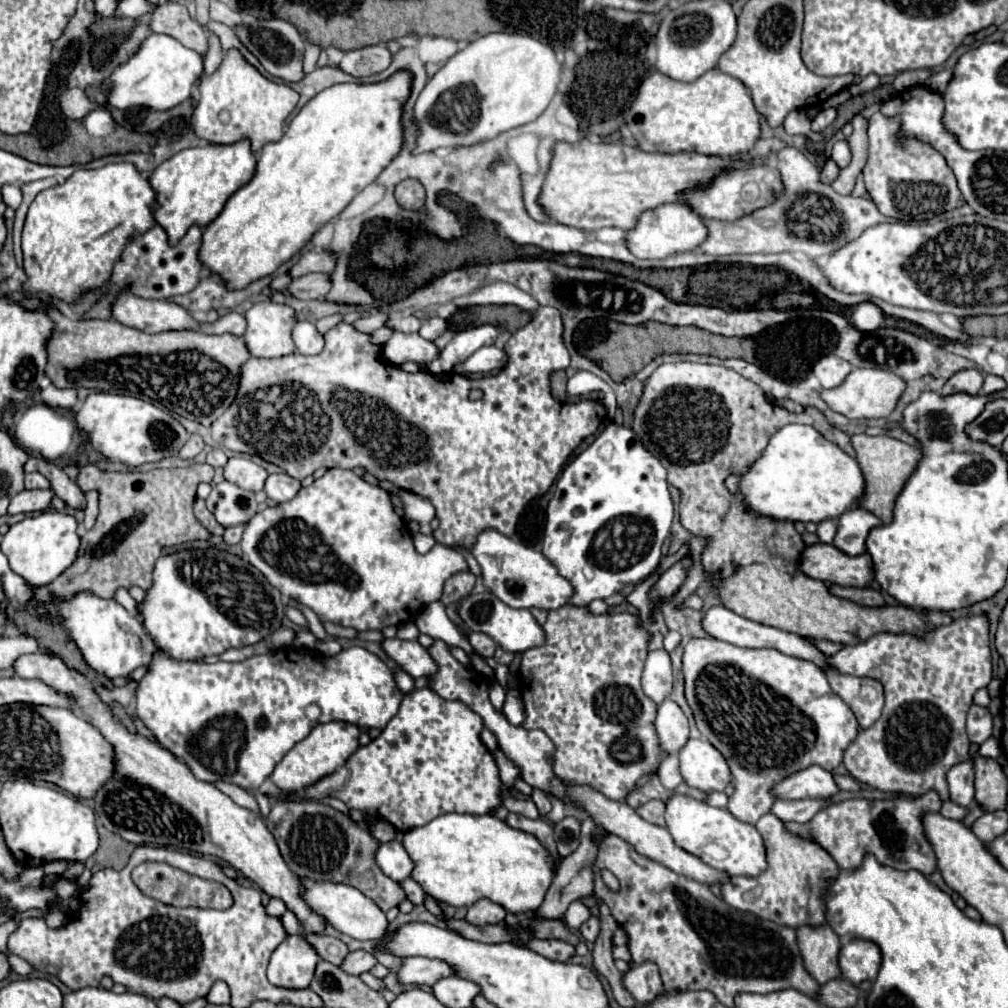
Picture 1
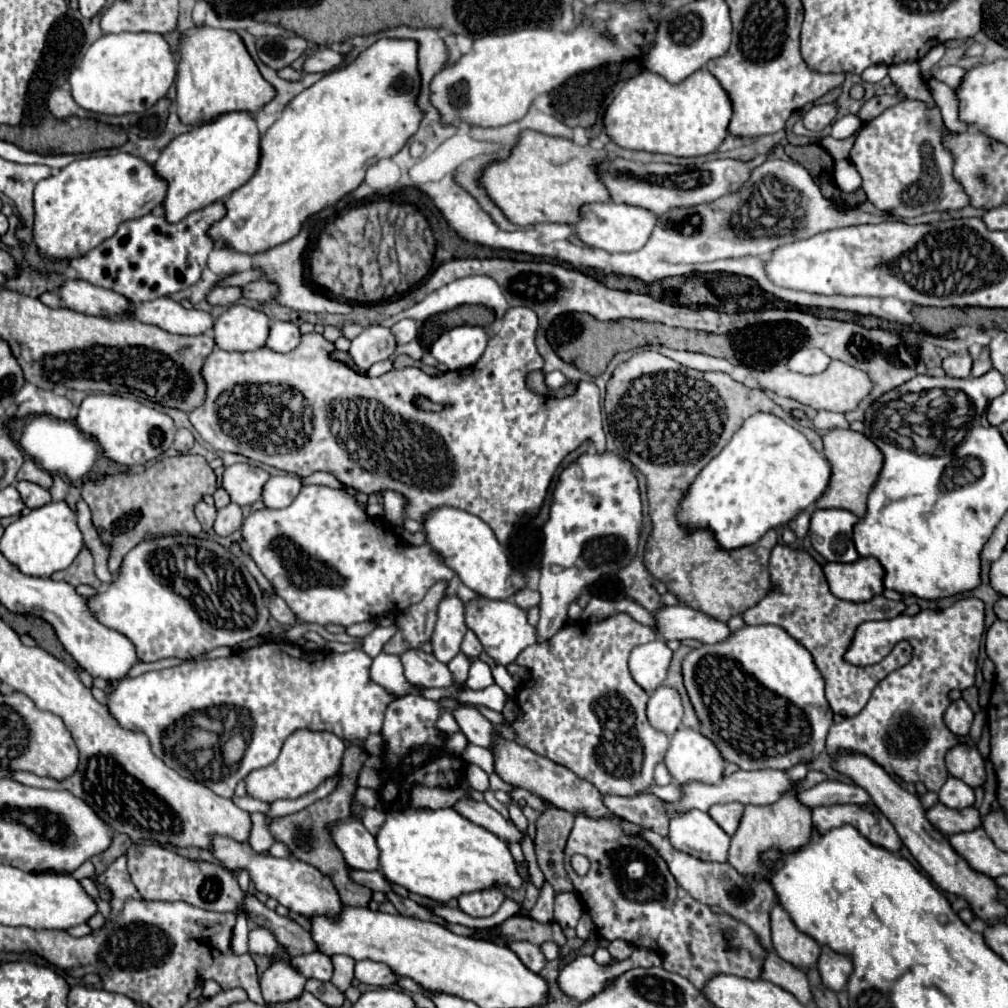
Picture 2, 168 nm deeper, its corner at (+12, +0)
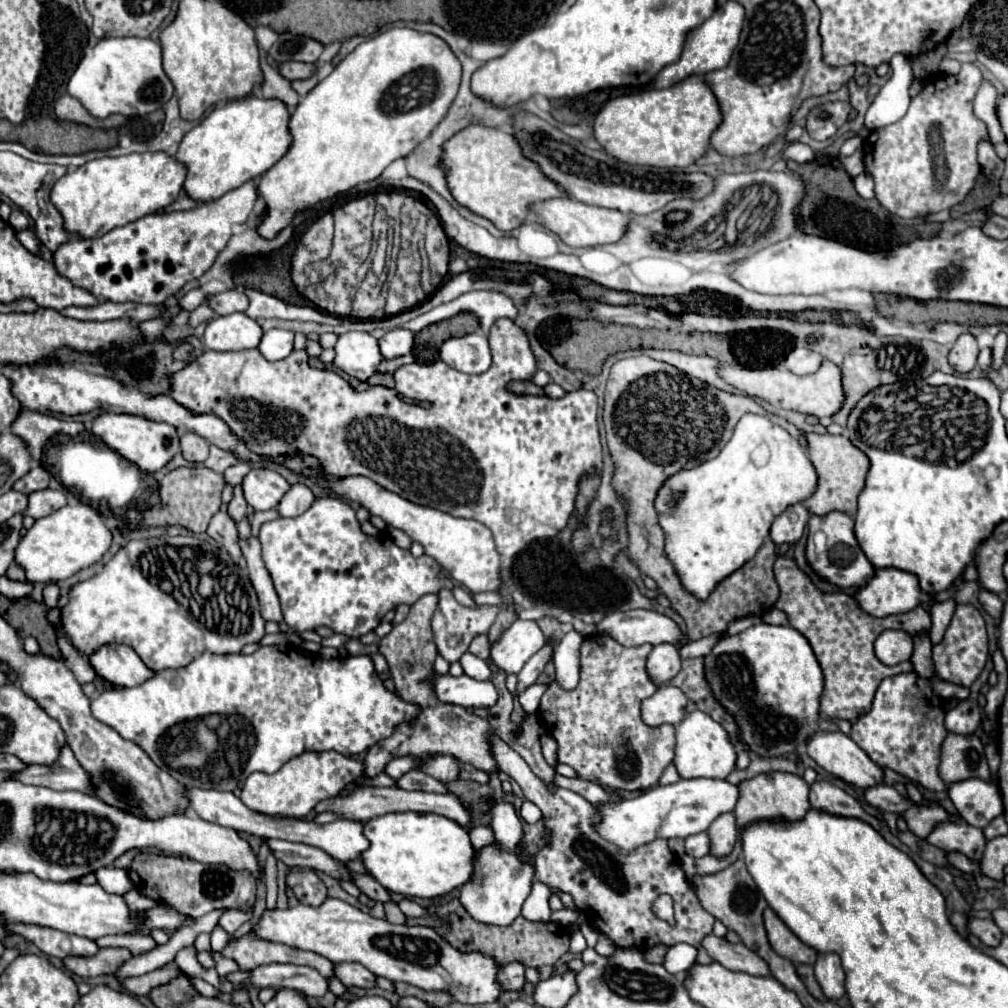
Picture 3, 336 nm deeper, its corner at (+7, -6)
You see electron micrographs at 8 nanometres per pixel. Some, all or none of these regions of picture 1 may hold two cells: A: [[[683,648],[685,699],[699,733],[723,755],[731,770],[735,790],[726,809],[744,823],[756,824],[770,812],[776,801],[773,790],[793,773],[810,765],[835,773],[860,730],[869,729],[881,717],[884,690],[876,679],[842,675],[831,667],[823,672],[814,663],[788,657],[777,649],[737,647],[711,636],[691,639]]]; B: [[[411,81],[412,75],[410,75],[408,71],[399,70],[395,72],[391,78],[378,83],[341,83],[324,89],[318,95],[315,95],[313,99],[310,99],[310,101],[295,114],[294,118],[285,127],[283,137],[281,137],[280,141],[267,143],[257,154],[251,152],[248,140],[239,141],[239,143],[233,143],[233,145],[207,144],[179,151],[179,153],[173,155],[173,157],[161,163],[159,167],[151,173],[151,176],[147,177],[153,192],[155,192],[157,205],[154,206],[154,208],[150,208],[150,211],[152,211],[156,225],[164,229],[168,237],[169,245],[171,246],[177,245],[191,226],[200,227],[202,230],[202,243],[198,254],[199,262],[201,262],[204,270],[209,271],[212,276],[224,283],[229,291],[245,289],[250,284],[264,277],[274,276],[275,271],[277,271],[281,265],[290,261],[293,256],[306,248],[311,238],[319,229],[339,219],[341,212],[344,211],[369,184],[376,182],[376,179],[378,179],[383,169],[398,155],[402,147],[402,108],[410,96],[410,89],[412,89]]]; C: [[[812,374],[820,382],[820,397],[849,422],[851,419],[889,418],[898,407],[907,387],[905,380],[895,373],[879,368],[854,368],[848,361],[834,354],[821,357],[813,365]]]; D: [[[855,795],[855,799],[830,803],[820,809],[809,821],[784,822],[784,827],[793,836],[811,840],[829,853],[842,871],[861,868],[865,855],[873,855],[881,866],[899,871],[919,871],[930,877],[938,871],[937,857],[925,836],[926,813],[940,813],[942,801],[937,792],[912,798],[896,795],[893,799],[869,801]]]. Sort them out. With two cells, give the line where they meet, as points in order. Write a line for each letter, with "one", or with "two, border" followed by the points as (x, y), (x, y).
A: two, border (824, 672), (832, 690), (851, 709), (860, 729)
B: two, border (256, 154), (252, 177), (224, 203), (218, 215), (201, 229)
C: two, border (853, 367), (852, 371), (836, 387), (821, 387)
D: one

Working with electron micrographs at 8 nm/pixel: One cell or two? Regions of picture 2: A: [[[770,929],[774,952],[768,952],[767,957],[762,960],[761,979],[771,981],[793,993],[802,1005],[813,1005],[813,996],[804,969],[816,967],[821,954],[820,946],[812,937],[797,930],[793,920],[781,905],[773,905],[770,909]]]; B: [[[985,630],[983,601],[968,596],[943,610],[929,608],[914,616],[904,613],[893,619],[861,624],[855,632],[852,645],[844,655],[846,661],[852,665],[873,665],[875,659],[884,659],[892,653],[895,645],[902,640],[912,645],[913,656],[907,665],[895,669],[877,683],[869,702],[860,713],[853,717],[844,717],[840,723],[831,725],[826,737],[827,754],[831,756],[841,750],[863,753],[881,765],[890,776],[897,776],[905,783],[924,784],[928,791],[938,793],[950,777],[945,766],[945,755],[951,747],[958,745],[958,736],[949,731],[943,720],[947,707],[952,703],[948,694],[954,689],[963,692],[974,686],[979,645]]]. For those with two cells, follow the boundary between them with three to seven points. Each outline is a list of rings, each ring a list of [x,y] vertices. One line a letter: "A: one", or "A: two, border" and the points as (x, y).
A: two, border (774, 952), (784, 960), (803, 970)
B: one

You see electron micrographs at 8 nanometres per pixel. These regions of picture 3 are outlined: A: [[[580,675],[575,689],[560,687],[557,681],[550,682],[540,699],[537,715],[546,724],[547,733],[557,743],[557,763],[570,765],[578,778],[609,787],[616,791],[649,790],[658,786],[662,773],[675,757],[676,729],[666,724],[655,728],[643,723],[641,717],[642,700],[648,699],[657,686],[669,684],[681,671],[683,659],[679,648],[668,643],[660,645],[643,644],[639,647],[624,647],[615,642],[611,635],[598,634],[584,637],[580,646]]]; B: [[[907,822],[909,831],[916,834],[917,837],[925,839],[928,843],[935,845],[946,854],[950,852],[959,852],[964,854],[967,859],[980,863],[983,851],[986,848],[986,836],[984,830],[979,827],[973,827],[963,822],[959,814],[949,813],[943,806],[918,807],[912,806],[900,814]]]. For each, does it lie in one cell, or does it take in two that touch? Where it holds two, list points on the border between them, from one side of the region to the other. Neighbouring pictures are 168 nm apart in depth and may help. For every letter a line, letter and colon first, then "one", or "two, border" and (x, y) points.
A: two, border (653, 646), (645, 656), (644, 668), (648, 676), (657, 685)
B: two, border (963, 822), (942, 822), (926, 839)

